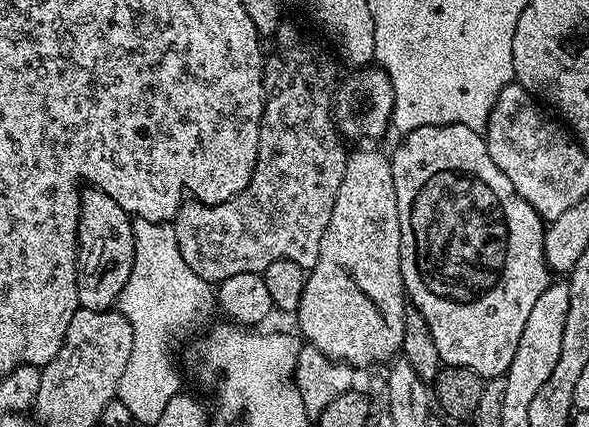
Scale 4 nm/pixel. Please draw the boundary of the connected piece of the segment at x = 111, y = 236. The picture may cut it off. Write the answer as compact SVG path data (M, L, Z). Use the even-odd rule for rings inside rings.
M87 186L79 198L79 253L77 262L77 298L80 308L105 312L116 307L125 282L133 270L135 235L132 217L100 188Z

